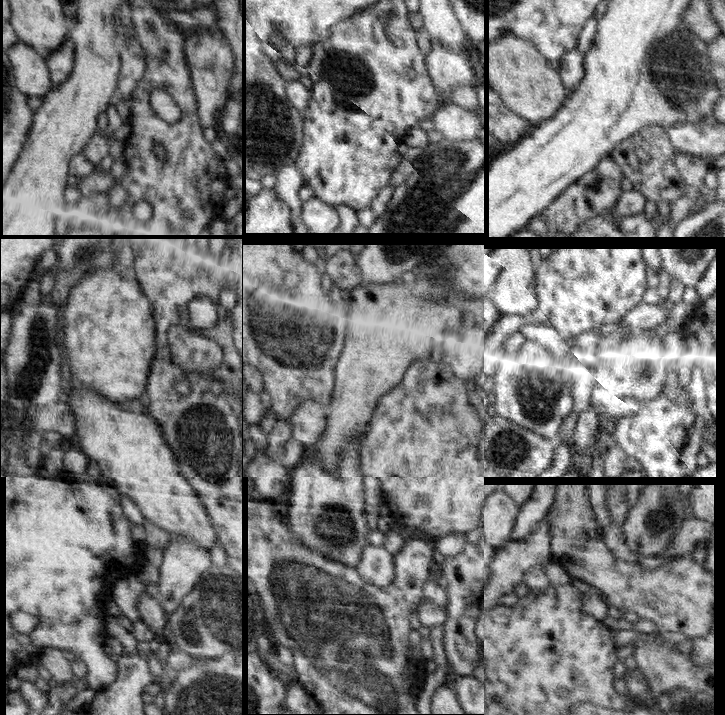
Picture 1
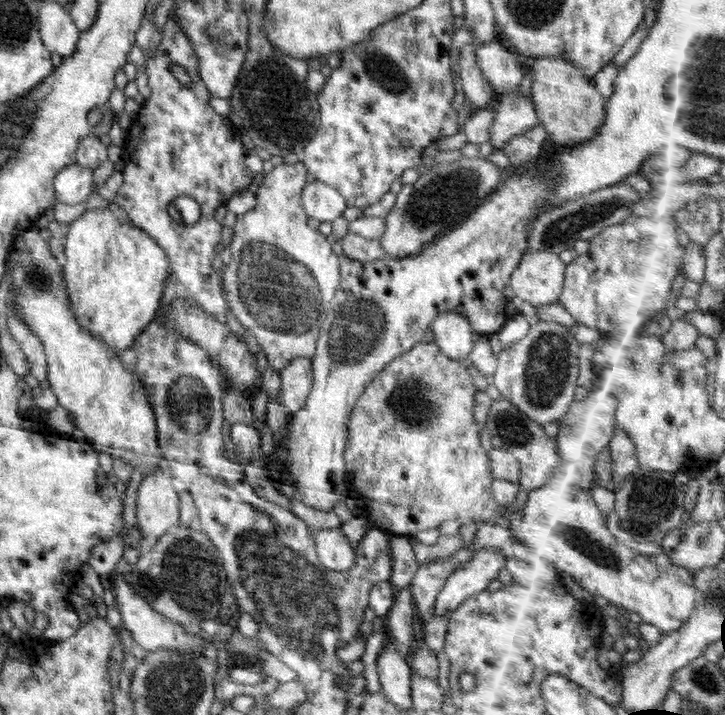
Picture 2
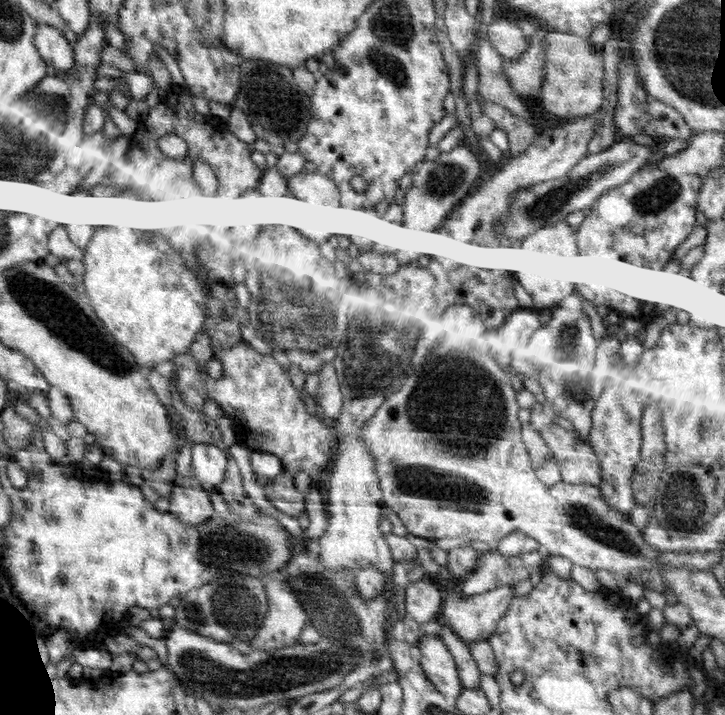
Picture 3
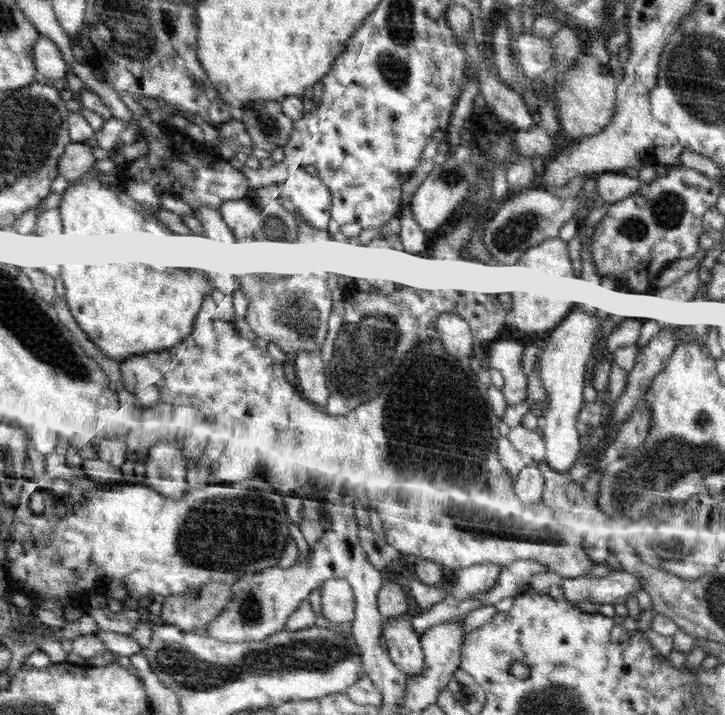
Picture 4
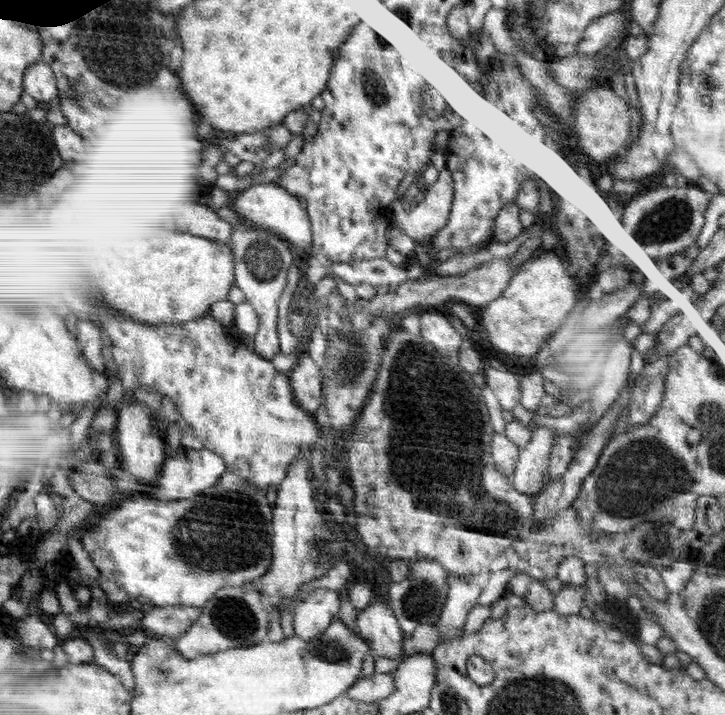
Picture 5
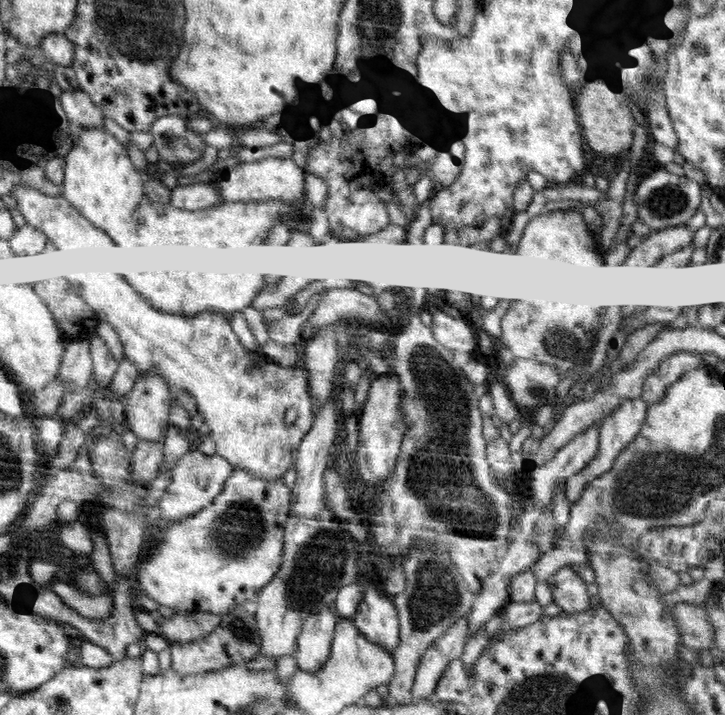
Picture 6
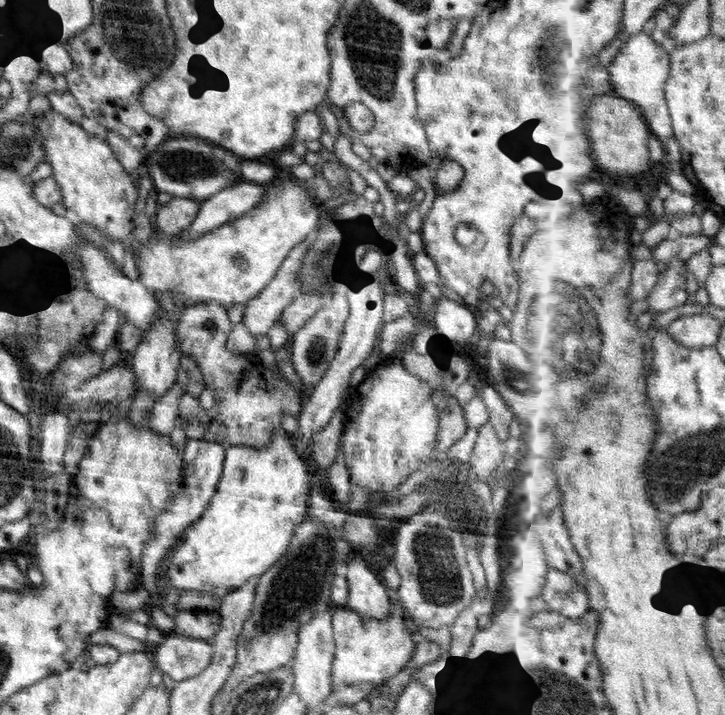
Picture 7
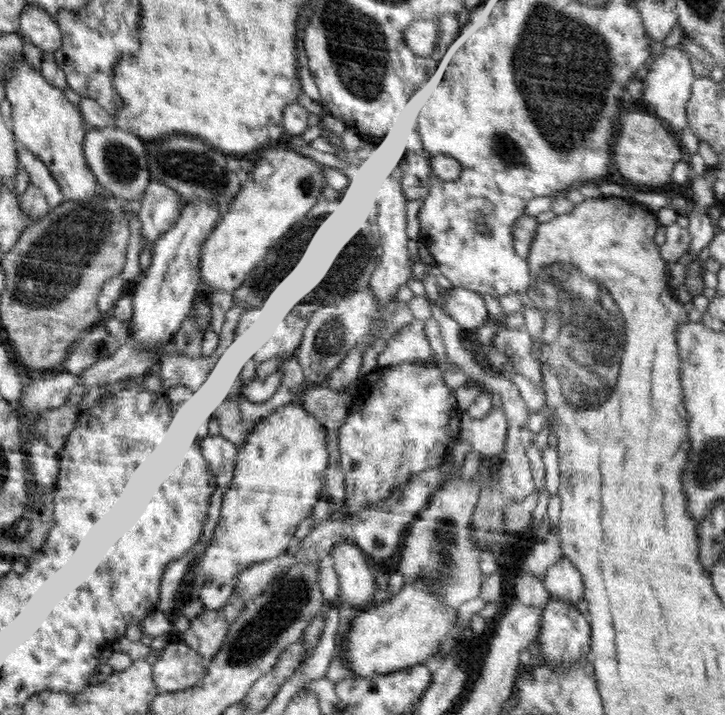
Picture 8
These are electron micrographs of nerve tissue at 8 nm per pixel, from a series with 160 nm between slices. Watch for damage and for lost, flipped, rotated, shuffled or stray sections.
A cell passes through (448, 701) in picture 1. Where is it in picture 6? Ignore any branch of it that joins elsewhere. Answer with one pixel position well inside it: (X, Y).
(377, 619)

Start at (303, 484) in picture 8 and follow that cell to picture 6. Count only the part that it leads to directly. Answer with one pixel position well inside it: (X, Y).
(223, 558)

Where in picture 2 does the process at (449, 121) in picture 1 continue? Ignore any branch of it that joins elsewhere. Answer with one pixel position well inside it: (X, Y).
(516, 114)

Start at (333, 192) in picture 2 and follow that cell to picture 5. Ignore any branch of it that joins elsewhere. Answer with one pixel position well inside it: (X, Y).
(270, 206)

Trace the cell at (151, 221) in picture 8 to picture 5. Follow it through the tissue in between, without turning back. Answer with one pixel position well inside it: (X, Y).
(192, 219)

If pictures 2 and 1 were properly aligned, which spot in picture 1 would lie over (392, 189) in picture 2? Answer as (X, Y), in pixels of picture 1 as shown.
(381, 199)

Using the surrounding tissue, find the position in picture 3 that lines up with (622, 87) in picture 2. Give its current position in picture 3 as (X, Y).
(614, 49)

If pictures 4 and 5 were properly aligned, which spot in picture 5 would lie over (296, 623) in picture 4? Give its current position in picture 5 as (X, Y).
(281, 629)

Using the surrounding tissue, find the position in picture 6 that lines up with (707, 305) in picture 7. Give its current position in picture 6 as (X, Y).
(708, 327)

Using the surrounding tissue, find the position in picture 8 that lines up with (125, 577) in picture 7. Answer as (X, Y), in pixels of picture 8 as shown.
(131, 582)

